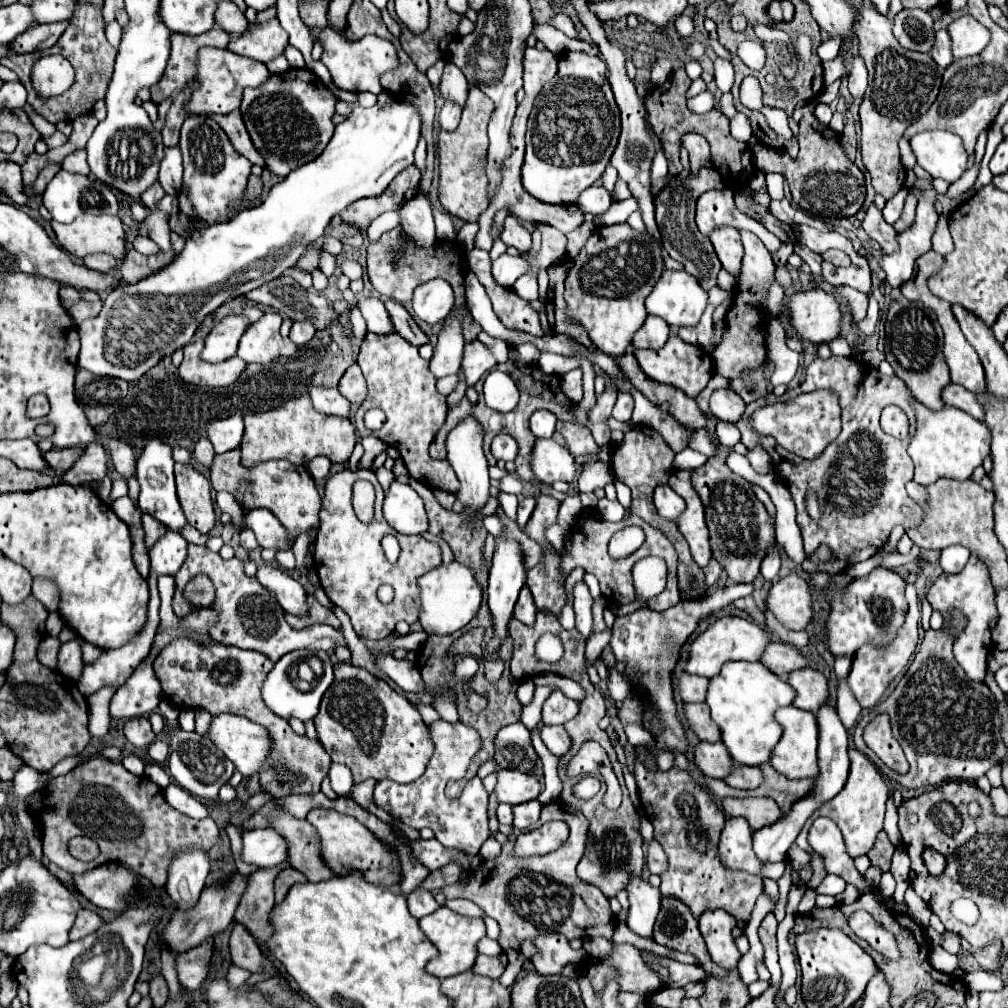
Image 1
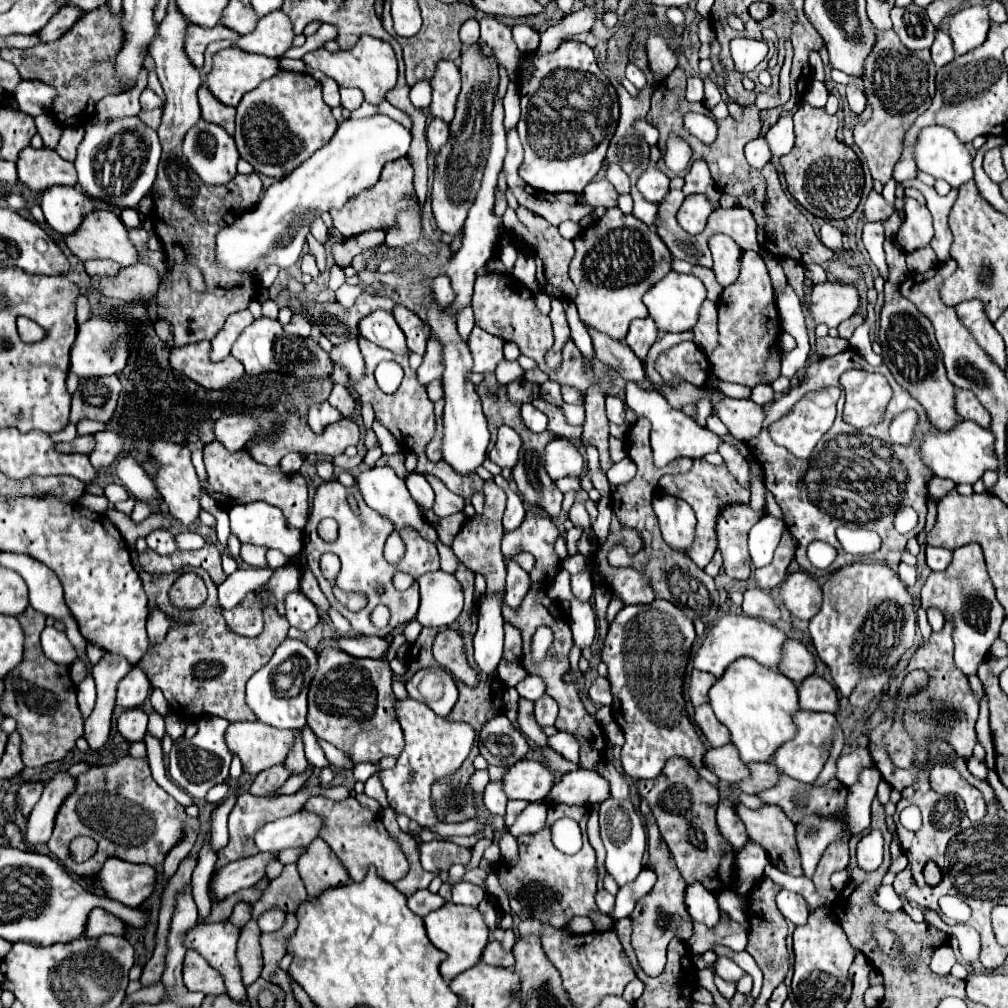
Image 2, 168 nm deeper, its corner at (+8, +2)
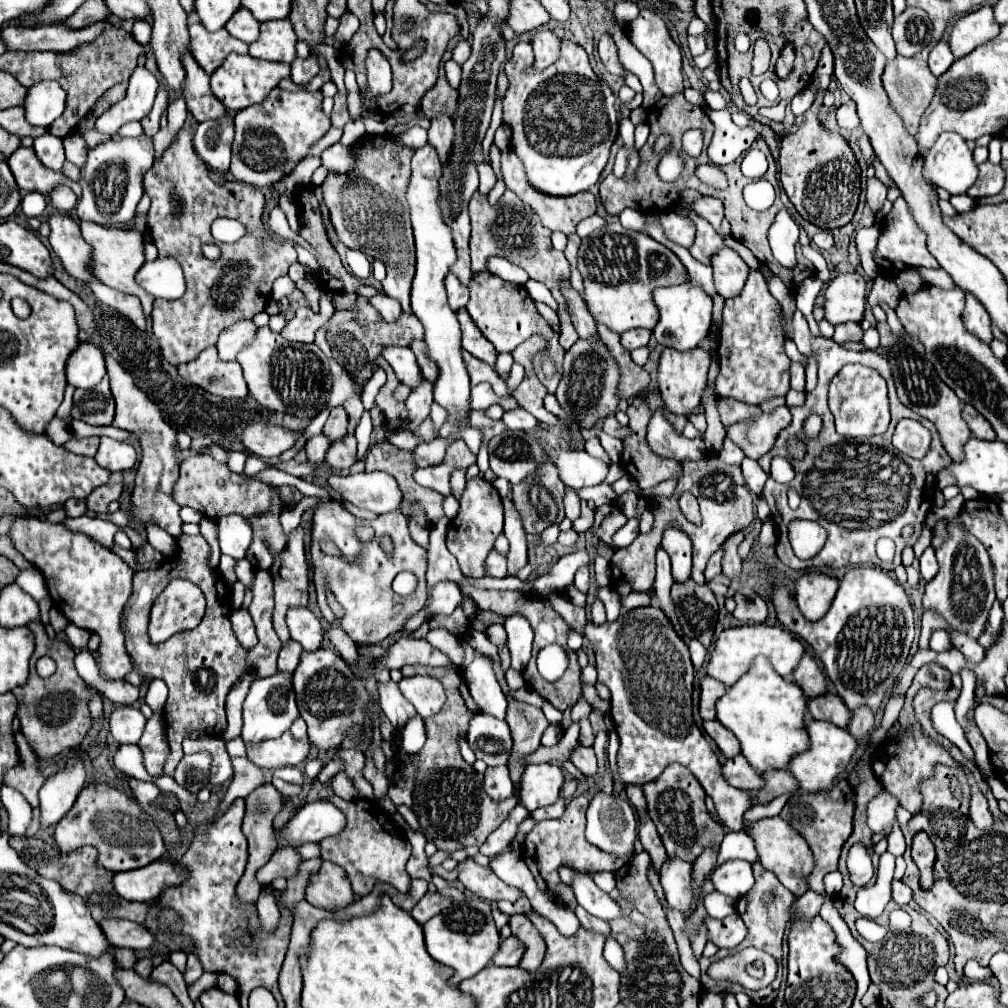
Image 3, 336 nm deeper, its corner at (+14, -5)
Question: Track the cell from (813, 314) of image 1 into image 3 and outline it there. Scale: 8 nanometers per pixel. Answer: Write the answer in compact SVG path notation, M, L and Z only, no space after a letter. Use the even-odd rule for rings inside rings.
M839 274L825 290L825 320L833 326L861 322L865 312L865 280L859 274Z

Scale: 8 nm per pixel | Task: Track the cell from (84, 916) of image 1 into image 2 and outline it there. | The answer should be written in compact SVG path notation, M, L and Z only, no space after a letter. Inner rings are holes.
M95 907L89 915L89 923L87 923L87 931L85 935L87 937L99 937L99 935L125 935L127 931L127 925L111 915L109 911L101 909L101 907Z

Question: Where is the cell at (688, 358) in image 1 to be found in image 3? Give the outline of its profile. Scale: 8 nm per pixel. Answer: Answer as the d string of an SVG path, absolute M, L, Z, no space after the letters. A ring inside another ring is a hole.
M665 348L659 356L657 370L657 386L665 404L665 410L671 414L687 414L699 406L701 396L707 386L707 370L709 370L709 354L701 348L693 348L687 352L677 352L673 348Z

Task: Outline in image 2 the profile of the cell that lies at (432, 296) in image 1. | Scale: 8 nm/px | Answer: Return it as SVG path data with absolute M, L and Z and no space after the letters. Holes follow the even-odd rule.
M439 275L439 277L435 277L431 289L433 289L435 299L437 299L441 305L449 307L449 305L455 301L455 291L451 291L451 281L447 279L447 275Z

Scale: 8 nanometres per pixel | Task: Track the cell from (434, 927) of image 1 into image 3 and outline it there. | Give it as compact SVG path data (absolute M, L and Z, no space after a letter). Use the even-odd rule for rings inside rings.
M471 898L459 906L445 908L423 924L423 932L427 952L433 956L433 960L455 970L455 974L449 978L449 986L457 986L459 982L483 970L497 952L497 946L501 944L499 930L495 928L495 922L491 918L491 904L479 898Z

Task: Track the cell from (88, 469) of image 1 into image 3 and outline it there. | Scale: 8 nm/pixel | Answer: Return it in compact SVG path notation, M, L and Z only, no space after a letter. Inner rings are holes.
M101 436L101 444L99 444L99 452L95 454L95 462L113 472L123 472L133 468L137 456L135 456L135 448L127 442L117 442L113 438Z

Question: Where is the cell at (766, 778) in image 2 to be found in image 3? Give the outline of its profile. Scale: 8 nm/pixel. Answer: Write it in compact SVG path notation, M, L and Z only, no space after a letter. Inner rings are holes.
M769 770L769 772L763 772L761 776L765 780L765 786L755 796L757 802L761 804L767 804L773 798L797 788L797 780L787 770Z

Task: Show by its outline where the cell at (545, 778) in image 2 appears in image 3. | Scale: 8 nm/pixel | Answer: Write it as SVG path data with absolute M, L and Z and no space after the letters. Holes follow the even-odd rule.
M529 764L521 776L517 800L529 812L557 800L563 784L563 770L557 764Z

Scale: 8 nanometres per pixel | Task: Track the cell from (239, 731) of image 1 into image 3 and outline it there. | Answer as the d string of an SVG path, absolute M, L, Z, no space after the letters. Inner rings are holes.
M289 732L275 740L263 740L247 746L247 760L263 770L297 766L309 754L309 740L295 740Z

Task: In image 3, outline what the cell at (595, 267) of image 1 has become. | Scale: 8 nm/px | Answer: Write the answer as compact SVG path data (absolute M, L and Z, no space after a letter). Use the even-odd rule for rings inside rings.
M609 222L581 240L579 272L583 276L585 292L581 294L587 310L595 322L605 324L609 330L623 334L633 328L653 328L657 324L657 308L653 306L651 292L657 286L673 286L687 280L685 266L663 244L647 234L623 228L619 222Z

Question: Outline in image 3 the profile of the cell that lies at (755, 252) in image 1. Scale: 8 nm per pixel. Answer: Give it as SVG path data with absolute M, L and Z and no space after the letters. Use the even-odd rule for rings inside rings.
M749 270L739 296L725 300L719 354L717 394L731 396L747 404L761 404L771 396L785 396L789 390L789 358L783 352L783 330L779 324L779 304L767 290L759 270Z

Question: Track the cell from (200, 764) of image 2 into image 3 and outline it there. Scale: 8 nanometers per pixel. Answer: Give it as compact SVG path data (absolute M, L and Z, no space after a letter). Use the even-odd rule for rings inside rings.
M205 750L191 756L183 756L173 772L173 780L185 790L189 790L191 794L197 794L199 790L209 786L211 762L213 762L213 756Z

